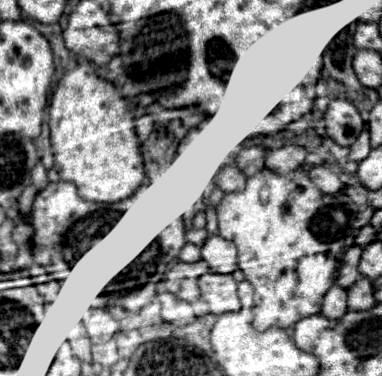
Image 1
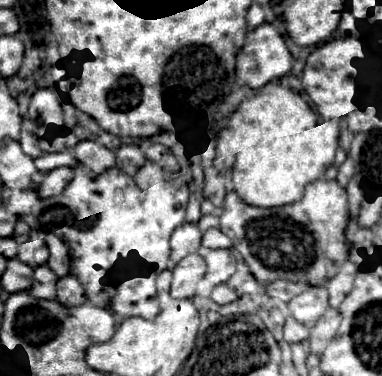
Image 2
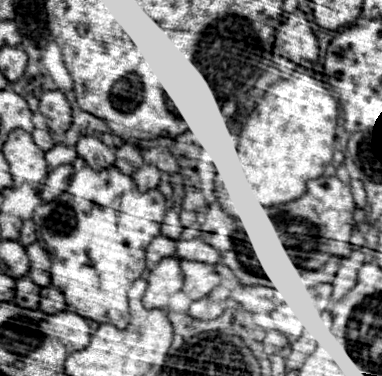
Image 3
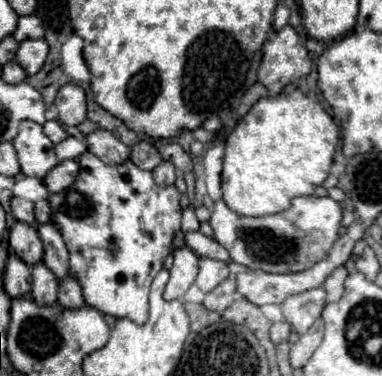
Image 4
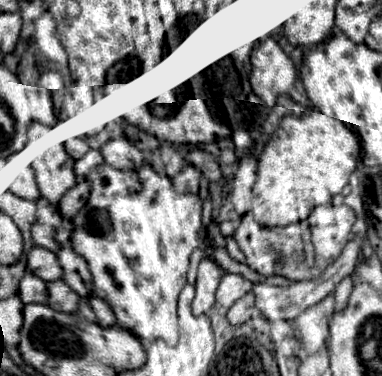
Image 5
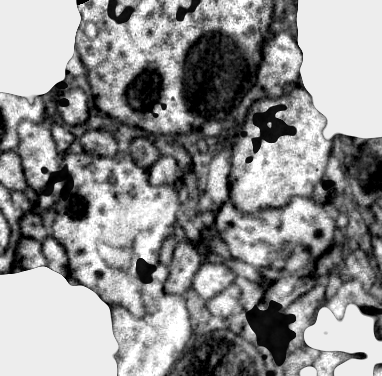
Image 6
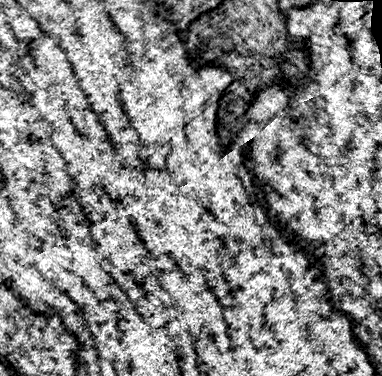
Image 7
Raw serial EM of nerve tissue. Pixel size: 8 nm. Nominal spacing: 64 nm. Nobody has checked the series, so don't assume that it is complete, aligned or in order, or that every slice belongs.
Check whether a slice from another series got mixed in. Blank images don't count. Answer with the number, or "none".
7

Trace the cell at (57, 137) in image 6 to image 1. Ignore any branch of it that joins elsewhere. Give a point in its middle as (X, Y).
(360, 149)

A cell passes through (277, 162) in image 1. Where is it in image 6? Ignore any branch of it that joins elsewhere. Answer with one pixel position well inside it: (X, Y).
(97, 142)

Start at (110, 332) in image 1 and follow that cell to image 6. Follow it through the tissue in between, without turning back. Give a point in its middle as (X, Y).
(300, 319)

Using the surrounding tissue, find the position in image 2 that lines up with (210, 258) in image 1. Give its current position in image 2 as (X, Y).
(195, 242)

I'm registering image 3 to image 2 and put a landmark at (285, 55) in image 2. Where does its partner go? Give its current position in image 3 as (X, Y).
(312, 40)

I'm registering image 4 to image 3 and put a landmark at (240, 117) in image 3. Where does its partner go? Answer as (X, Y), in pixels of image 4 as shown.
(225, 126)

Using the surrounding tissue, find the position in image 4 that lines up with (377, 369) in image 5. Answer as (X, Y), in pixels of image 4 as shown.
(369, 352)

